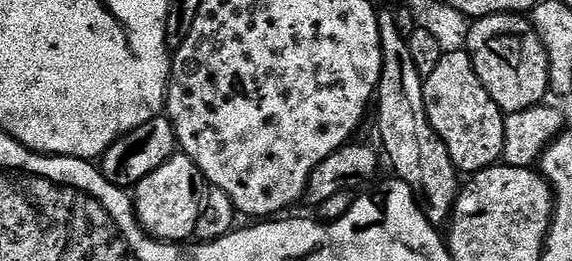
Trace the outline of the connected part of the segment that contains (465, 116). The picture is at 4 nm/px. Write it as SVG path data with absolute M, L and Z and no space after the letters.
M466 49L444 53L441 64L423 79L425 112L431 127L449 148L449 156L460 175L470 176L478 170L496 165L505 148L505 115L485 92Z

